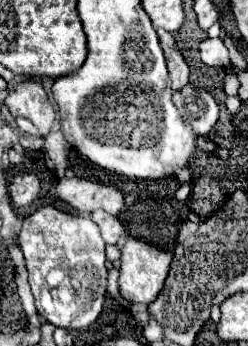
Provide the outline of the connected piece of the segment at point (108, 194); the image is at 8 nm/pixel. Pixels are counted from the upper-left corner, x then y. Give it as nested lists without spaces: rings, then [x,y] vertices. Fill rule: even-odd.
[[[62,178],[56,184],[56,194],[74,206],[80,214],[90,214],[102,208],[110,214],[118,214],[124,206],[124,196],[110,184],[100,184],[84,178]]]

